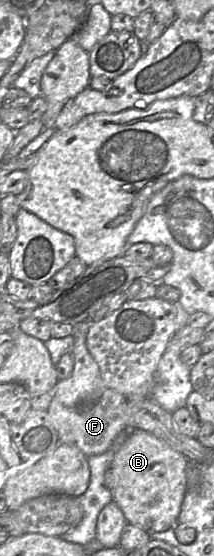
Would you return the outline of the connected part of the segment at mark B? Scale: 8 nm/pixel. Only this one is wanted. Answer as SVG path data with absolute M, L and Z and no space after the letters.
M142 429L131 430L131 434L115 452L110 464L114 473L114 485L110 489L113 501L121 509L127 523L141 527L149 535L174 527L186 493L188 461L185 455L151 433Z

